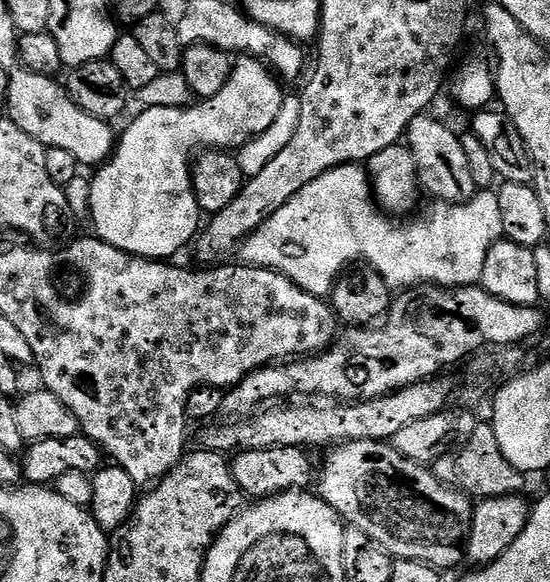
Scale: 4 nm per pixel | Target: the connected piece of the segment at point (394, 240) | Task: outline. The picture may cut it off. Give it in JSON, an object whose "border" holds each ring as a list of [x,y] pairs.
{"border":[[[345,163],[343,167],[325,171],[320,177],[316,177],[316,181],[304,185],[302,192],[303,194],[293,198],[288,205],[284,205],[284,209],[276,209],[276,213],[272,213],[272,217],[268,217],[268,221],[264,221],[264,225],[260,225],[260,229],[256,229],[256,233],[242,244],[240,256],[242,255],[241,262],[243,264],[252,267],[267,267],[273,271],[279,271],[284,277],[288,277],[296,285],[300,285],[300,289],[304,289],[308,293],[319,297],[329,296],[333,292],[334,283],[339,275],[347,270],[348,265],[357,264],[359,261],[364,261],[365,266],[374,267],[376,273],[380,273],[380,277],[384,277],[384,281],[392,289],[413,289],[423,285],[433,285],[435,287],[472,287],[481,284],[482,274],[484,273],[484,257],[488,257],[488,249],[492,249],[492,245],[503,238],[502,230],[504,229],[504,225],[500,222],[500,201],[497,194],[490,189],[479,190],[478,194],[472,196],[467,203],[435,202],[433,205],[430,205],[434,207],[428,208],[423,215],[415,214],[413,217],[407,218],[402,222],[395,221],[379,208],[372,194],[369,174],[361,166],[353,163]]]}

